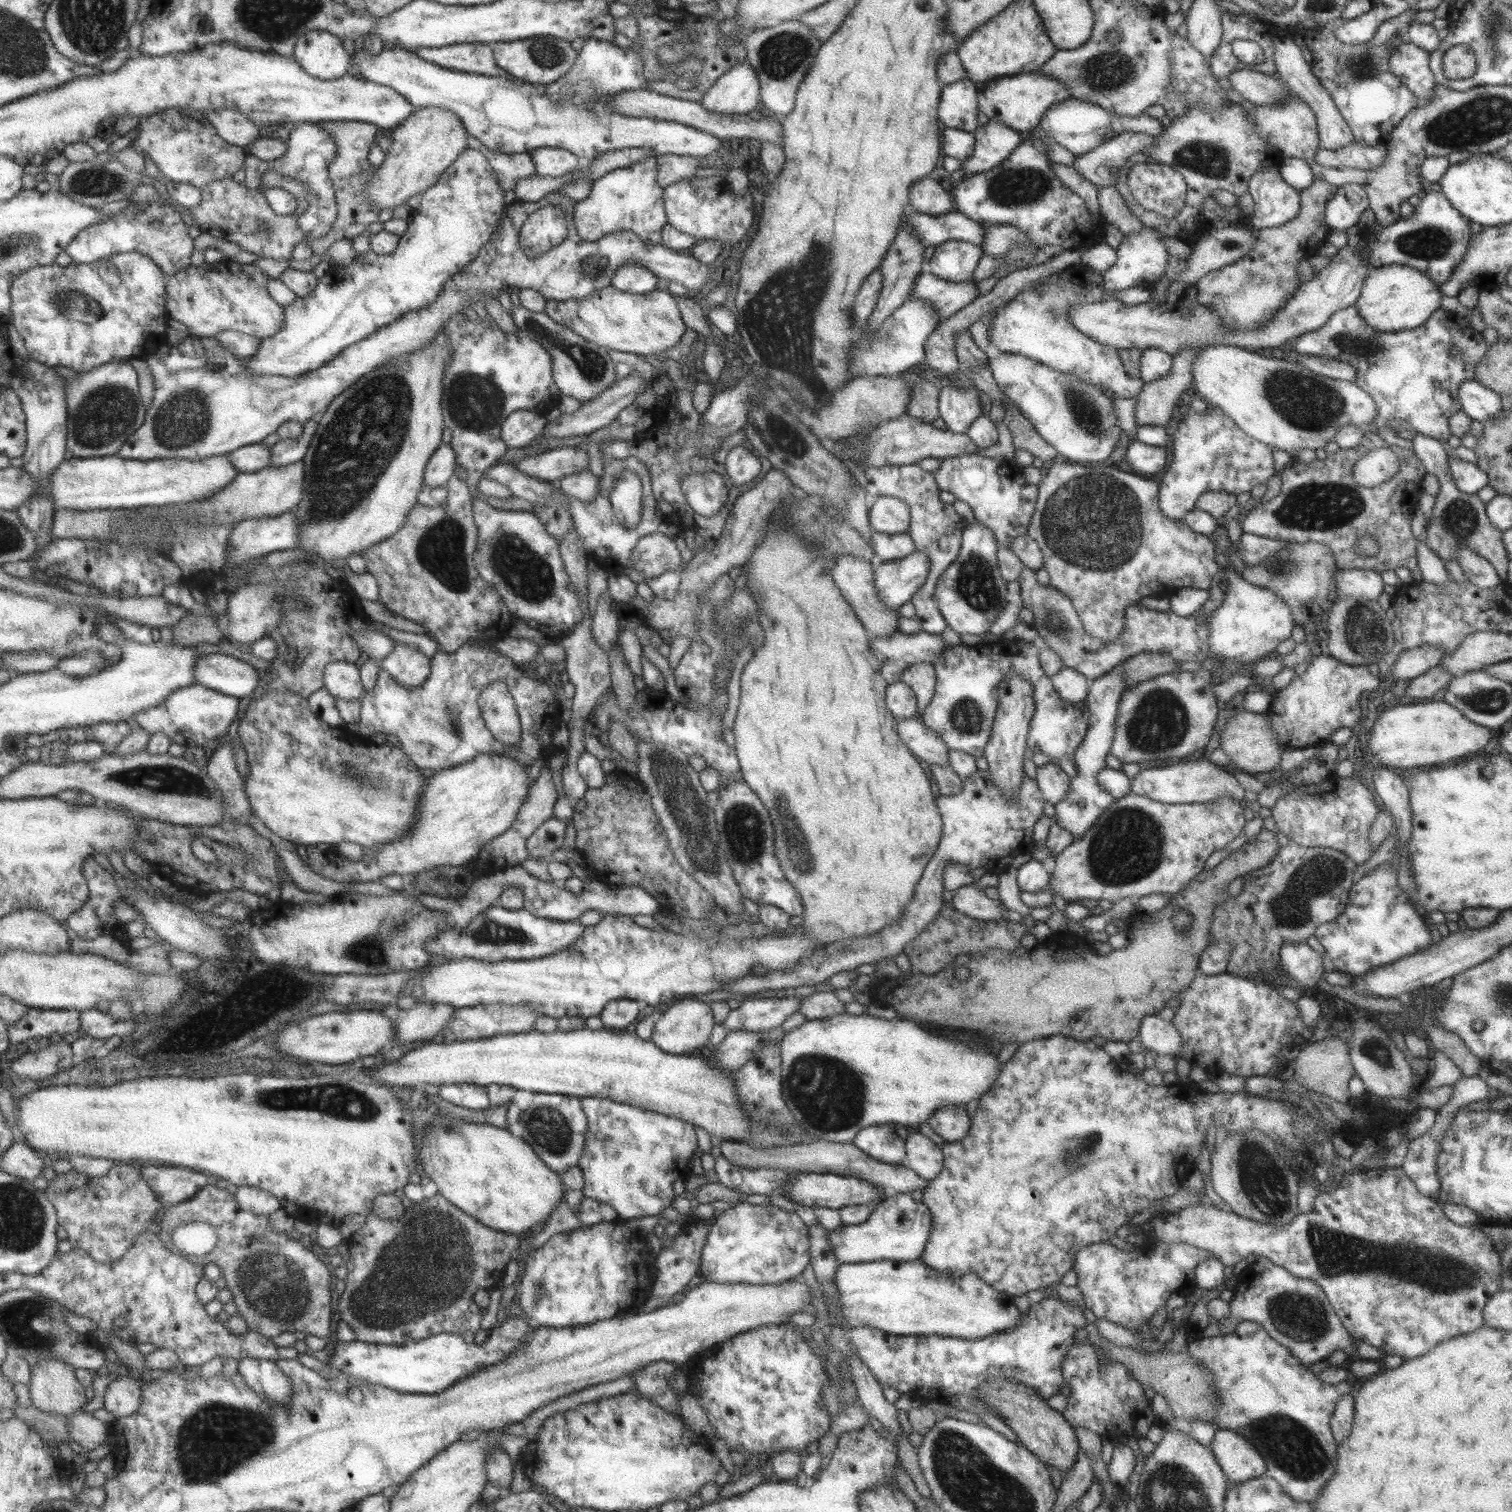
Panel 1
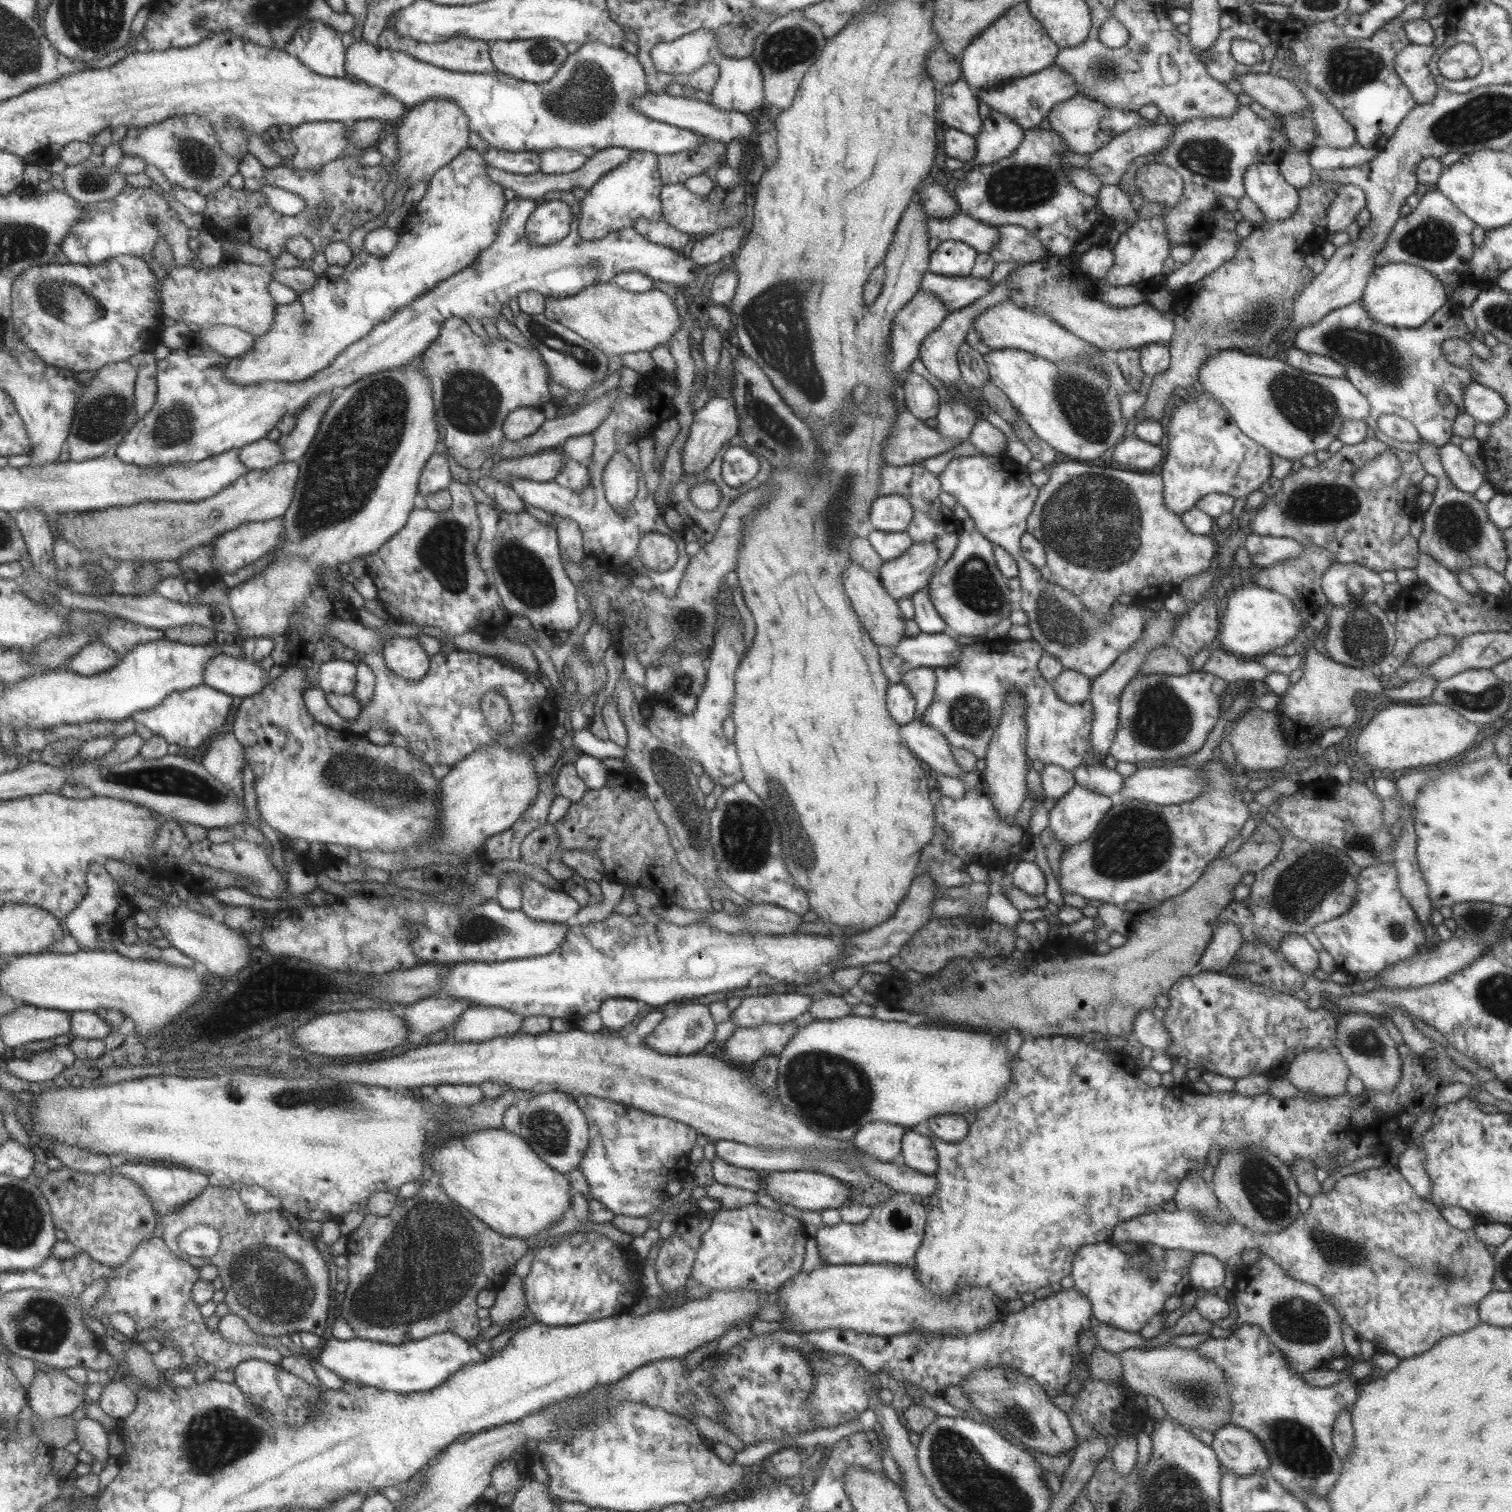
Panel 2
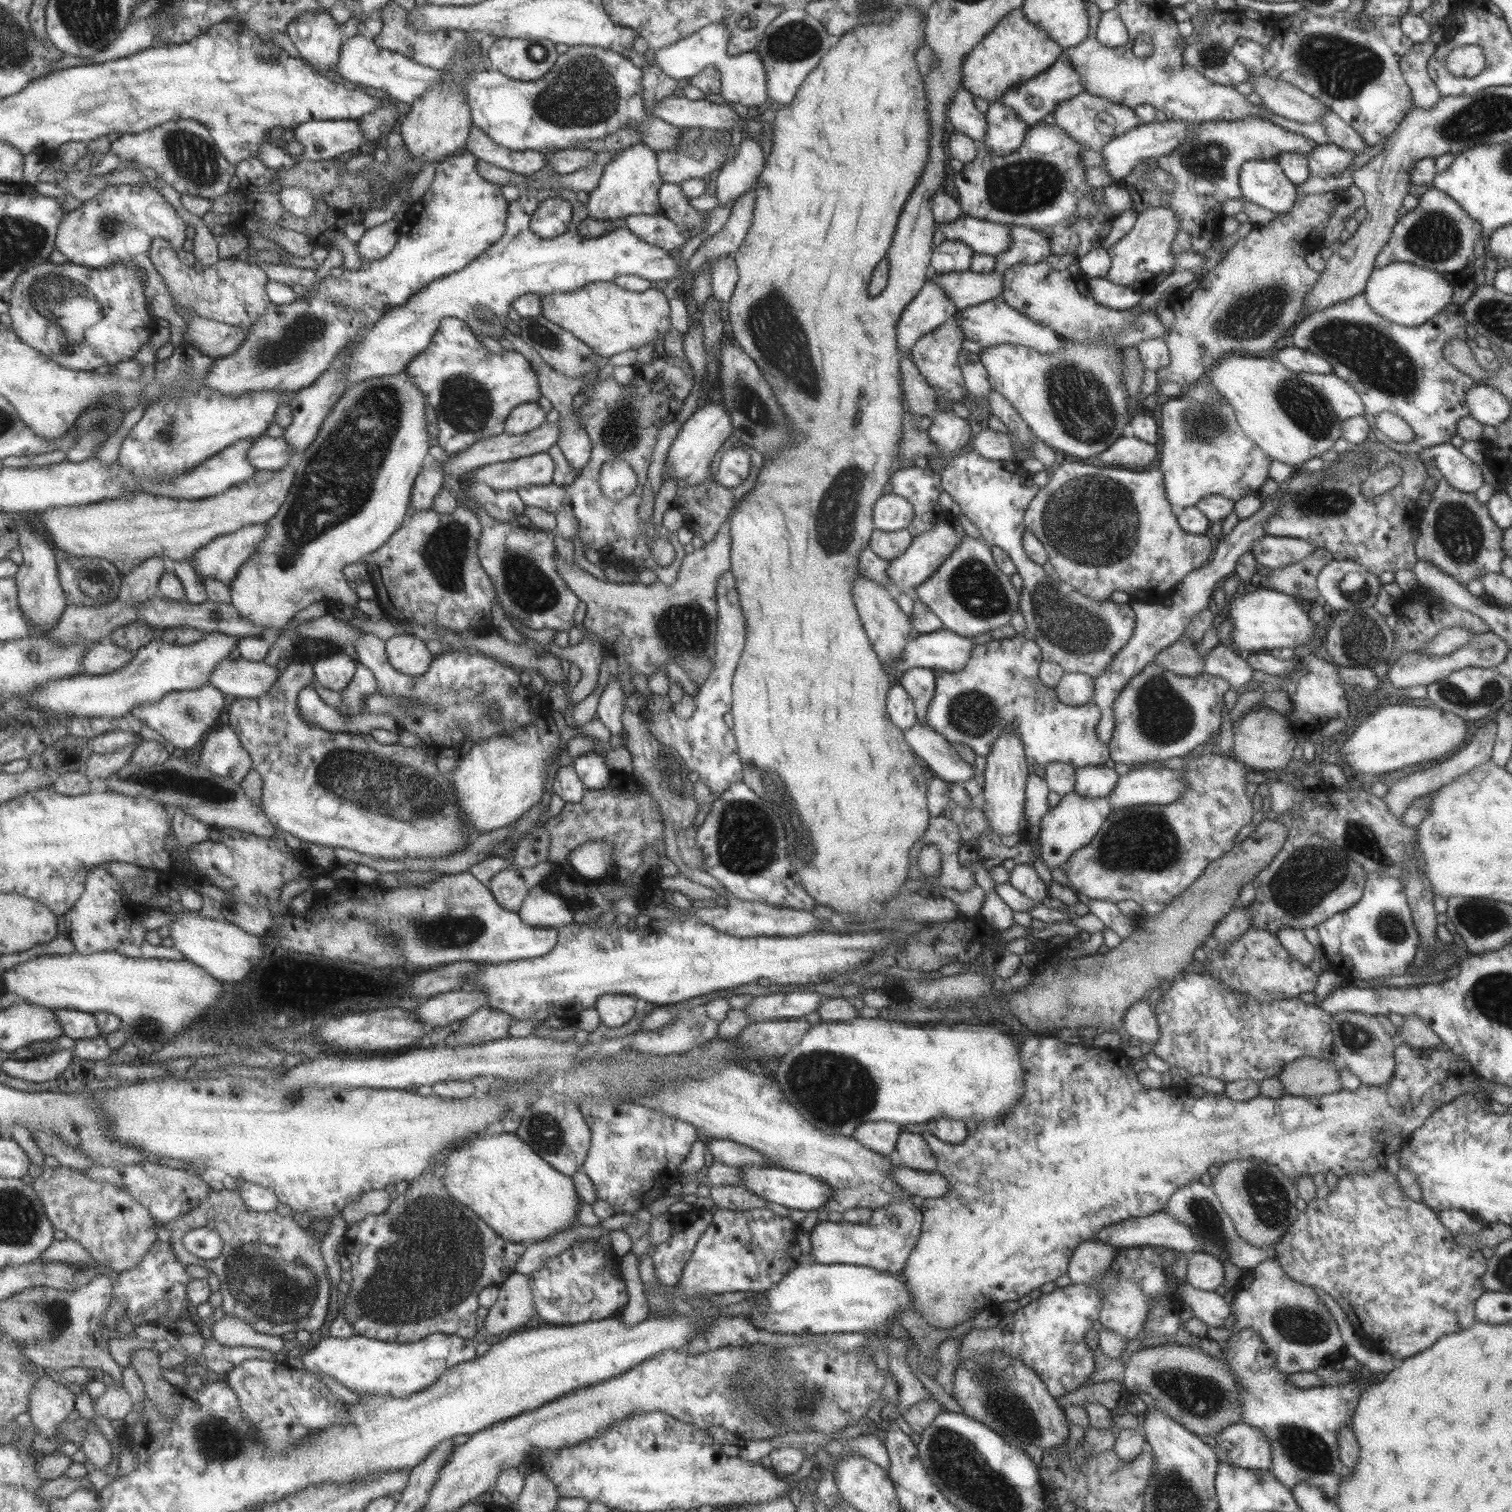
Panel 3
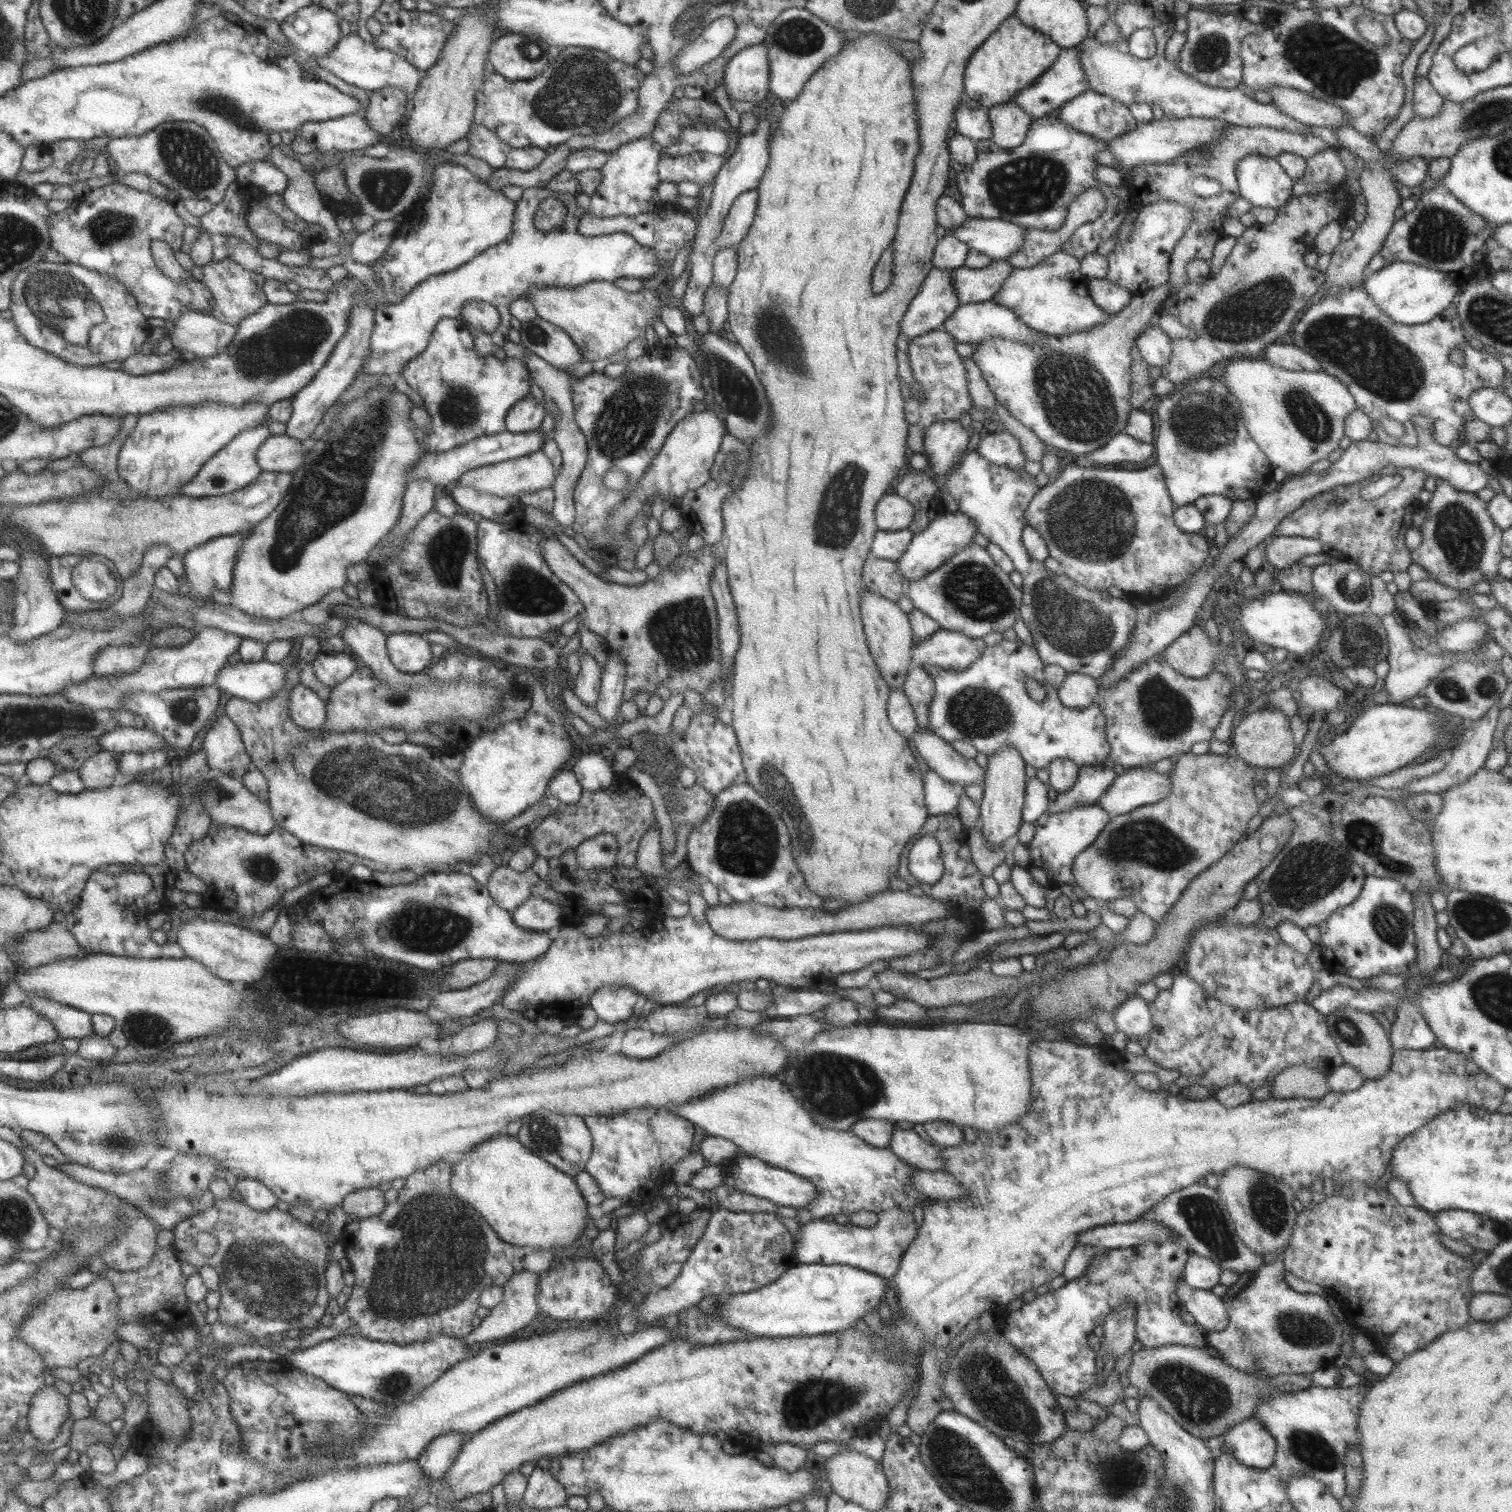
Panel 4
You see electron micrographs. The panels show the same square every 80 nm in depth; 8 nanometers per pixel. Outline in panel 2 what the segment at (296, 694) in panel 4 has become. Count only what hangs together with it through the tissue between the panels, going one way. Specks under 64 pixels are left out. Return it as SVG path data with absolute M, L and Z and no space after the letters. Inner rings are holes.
M319 686L311 687L310 689L307 689L304 692L304 701L307 703L307 708L309 709L309 712L315 717L315 720L317 720L317 722L320 722L321 724L331 726L335 730L344 731L345 729L353 728L354 723L356 723L357 719L359 719L359 717L361 717L362 712L360 712L358 718L356 718L354 720L353 719L348 720L347 718L343 718L343 716L341 716L341 714L337 714L337 710L333 710L333 708L331 708L331 704L329 704L329 702L327 702L327 696L325 696L325 694L326 694L326 692Z

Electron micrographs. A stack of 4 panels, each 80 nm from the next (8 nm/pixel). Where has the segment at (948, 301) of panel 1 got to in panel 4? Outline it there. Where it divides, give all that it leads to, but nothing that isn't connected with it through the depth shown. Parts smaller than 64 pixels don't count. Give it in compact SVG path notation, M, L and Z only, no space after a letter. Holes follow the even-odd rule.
M1005 259L990 260L975 269L963 265L952 270L952 285L961 304L980 303L1000 289L1001 283L1013 269Z

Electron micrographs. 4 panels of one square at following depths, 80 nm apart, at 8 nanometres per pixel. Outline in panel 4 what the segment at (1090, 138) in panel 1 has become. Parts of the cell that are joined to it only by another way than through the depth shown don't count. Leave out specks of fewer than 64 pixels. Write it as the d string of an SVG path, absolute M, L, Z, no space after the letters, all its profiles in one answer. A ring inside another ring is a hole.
M1091 89L1085 90L1085 92L1062 104L1055 115L1071 129L1104 141L1110 141L1113 137L1121 136L1121 134L1133 130L1137 125L1137 121L1132 117L1127 106L1116 101L1113 97L1105 96Z

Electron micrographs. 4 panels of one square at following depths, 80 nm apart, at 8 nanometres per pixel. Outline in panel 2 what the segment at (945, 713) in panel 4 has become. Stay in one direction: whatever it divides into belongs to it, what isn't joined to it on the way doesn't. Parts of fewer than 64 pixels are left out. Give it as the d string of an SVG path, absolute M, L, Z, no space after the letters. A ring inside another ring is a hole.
M1008 636L962 645L959 662L953 667L935 667L936 677L934 699L922 714L922 722L941 733L950 747L968 750L976 758L984 758L991 735L1001 718L1006 696L1016 690L1023 698L1026 711L1024 721L1026 730L1026 758L1028 763L1040 760L1043 765L1052 764L1068 770L1070 773L1080 764L1091 764L1094 756L1090 751L1090 730L1093 709L1088 701L1073 705L1063 702L1038 670L1038 660L1043 653L1039 643L1031 638L1025 640L1011 640Z

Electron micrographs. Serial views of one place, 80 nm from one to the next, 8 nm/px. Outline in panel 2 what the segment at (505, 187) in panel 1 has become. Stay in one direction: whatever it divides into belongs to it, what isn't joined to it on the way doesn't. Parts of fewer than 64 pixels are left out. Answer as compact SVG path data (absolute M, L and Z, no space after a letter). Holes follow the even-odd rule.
M473 132L469 133L468 146L476 150L485 163L495 168L515 174L531 174L540 170L540 153L500 151Z

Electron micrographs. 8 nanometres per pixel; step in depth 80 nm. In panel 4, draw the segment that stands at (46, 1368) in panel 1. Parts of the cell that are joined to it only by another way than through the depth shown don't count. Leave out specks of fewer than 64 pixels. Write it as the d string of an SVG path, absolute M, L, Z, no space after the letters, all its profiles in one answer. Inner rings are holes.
M47 1386L41 1393L33 1399L32 1408L28 1419L28 1430L40 1442L40 1444L48 1444L53 1442L59 1434L61 1434L61 1426L65 1424L69 1414L68 1396L59 1394L54 1386Z

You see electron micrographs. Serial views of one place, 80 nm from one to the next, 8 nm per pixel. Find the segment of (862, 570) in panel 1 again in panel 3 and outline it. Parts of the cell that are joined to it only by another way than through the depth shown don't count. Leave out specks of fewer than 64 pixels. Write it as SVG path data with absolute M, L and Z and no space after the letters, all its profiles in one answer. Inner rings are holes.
M860 573L852 584L852 597L862 627L877 655L878 661L883 668L889 667L889 664L892 664L900 656L907 644L909 629L912 627L909 617L897 607L892 590L888 590L887 587L876 582L871 582Z

